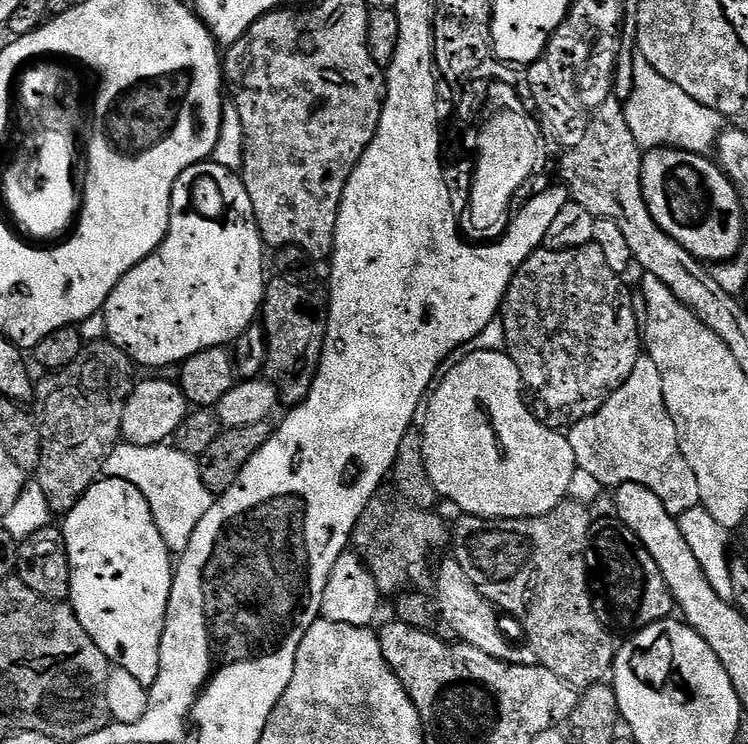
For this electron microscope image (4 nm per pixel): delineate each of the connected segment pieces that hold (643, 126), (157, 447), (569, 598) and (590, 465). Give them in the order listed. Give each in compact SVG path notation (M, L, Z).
M639 54L634 58L634 78L623 106L630 134L634 134L634 142L638 142L641 150L681 148L683 152L708 156L726 128L725 117L710 110L710 106L702 106L702 102L694 102L686 90L662 78L662 74L658 74L658 70L654 70L654 66Z
M121 442L106 458L102 472L105 477L113 476L138 486L154 514L154 526L158 526L162 542L166 542L169 552L184 553L186 546L190 546L194 530L198 530L198 522L202 522L214 499L202 482L197 457L182 454L182 450L167 443L134 446Z
M565 498L545 516L531 516L529 520L484 520L480 516L461 515L460 521L450 528L450 549L477 590L501 613L509 612L520 623L521 630L528 635L527 647L534 650L540 667L558 674L572 688L583 690L609 679L618 644L612 641L613 633L604 627L592 608L584 552L588 549L588 531L594 516L572 499Z
M642 354L638 362L634 362L634 370L630 370L630 378L606 398L606 402L594 414L582 418L582 422L573 424L566 432L570 446L574 450L577 469L584 472L592 480L605 484L609 490L621 488L624 484L646 486L658 497L658 502L666 506L666 510L679 518L686 510L694 510L700 503L698 494L698 478L694 478L694 470L690 470L690 462L680 453L678 446L678 430L674 430L674 418L670 418L670 410L666 410L666 398L662 394L662 374L658 374L658 366Z

